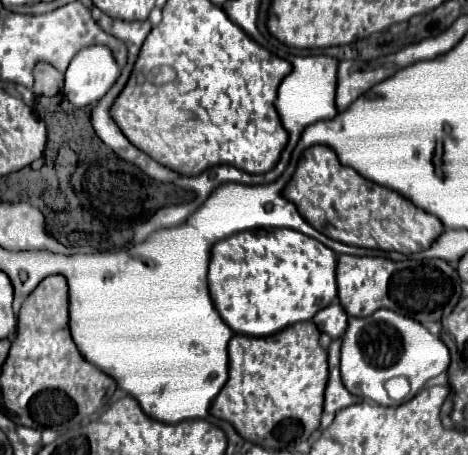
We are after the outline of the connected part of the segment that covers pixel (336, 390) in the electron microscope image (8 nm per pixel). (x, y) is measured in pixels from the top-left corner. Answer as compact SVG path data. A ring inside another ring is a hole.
M331 340L327 352L329 352L329 382L325 390L325 412L339 412L355 402L359 402L357 396L353 396L343 384L341 384L341 372L339 372L339 350L341 340Z

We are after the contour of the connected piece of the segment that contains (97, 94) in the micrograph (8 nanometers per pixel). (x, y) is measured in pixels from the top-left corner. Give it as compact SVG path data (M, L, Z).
M103 44L81 48L65 72L65 96L79 108L93 106L109 92L119 74L121 68L113 60L111 48Z

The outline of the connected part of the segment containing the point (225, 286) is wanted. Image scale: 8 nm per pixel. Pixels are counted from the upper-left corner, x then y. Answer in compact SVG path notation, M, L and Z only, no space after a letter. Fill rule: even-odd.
M259 228L217 242L209 262L211 300L225 324L249 336L267 336L289 324L313 320L337 296L337 254L297 230Z

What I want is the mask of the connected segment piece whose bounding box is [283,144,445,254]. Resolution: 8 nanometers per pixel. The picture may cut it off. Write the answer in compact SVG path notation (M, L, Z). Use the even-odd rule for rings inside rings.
M323 144L311 146L303 152L291 182L283 190L283 196L295 202L301 216L305 216L305 220L321 234L351 246L413 254L419 252L419 248L429 248L445 230L437 216L417 208L395 190L375 186L365 180L353 168L343 166L337 154Z

